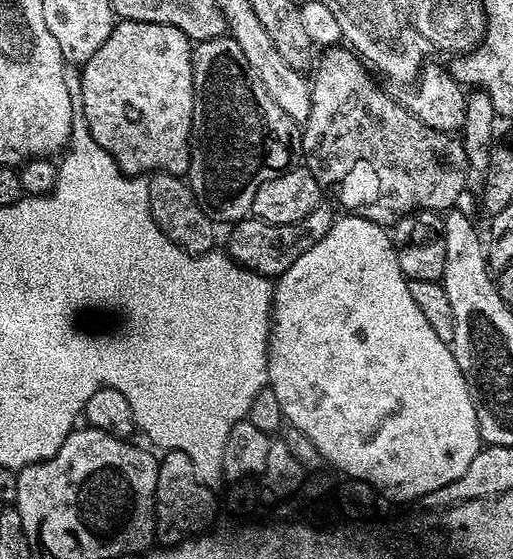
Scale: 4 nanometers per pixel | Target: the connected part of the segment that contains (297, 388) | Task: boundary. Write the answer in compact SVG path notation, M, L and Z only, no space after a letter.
M354 213L344 214L336 218L334 225L289 269L285 269L283 275L278 276L273 283L273 294L269 308L269 334L266 336L267 345L267 370L265 372L266 382L277 393L277 401L281 404L284 420L290 426L301 429L321 449L324 460L332 463L339 471L344 471L344 476L353 479L363 479L370 483L380 496L391 499L400 499L407 503L410 499L422 500L424 495L433 493L433 489L441 489L449 485L449 481L457 481L465 469L469 469L469 461L477 457L481 440L479 437L479 426L477 425L477 413L471 400L471 390L467 387L465 377L455 360L455 354L437 333L433 333L429 321L425 321L424 314L417 307L417 301L413 301L411 285L404 275L399 264L399 252L396 244L391 244L387 236L388 228L381 223L374 223L365 217Z

